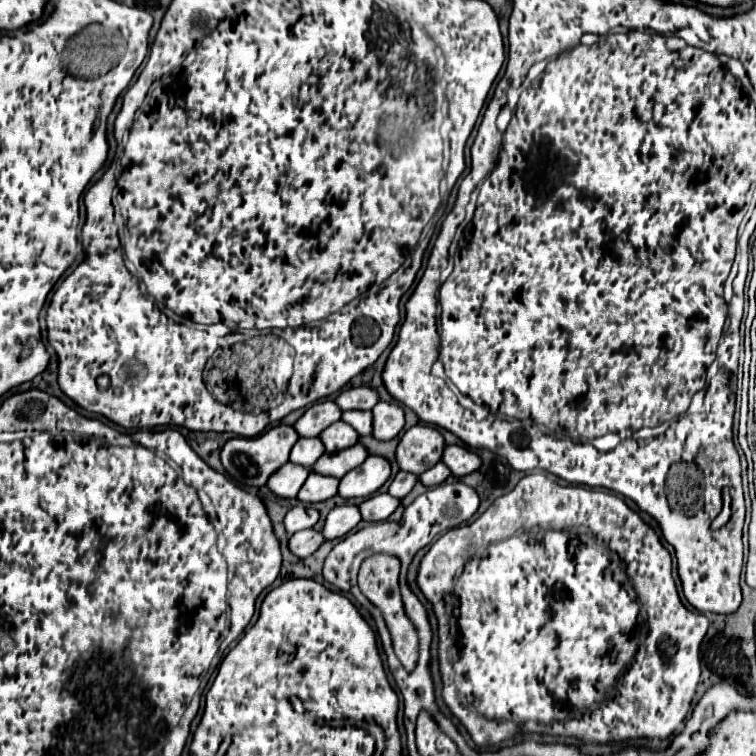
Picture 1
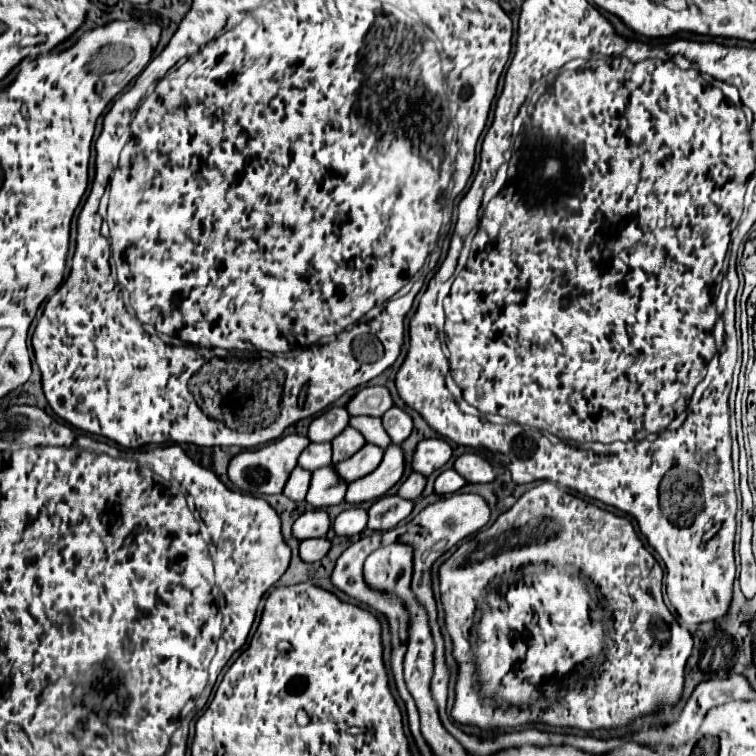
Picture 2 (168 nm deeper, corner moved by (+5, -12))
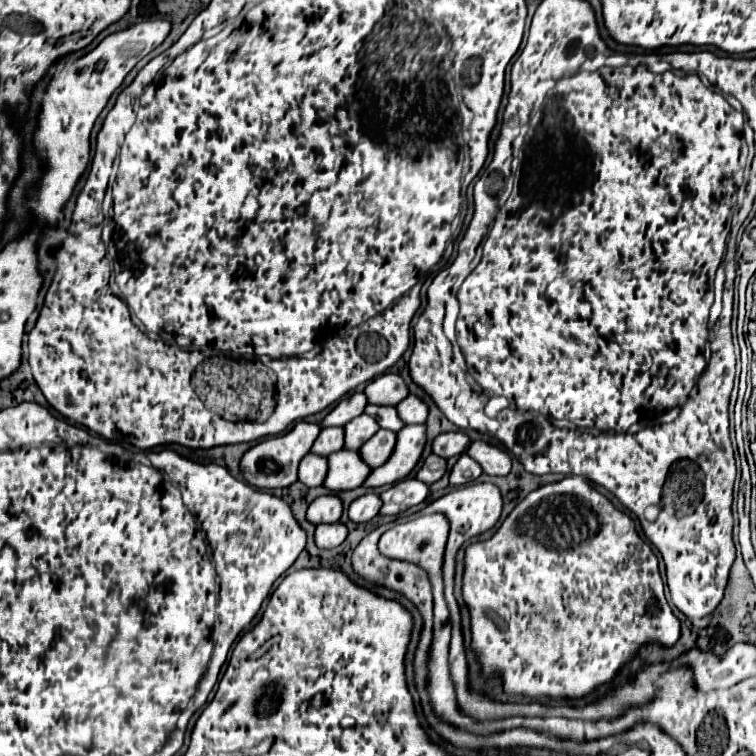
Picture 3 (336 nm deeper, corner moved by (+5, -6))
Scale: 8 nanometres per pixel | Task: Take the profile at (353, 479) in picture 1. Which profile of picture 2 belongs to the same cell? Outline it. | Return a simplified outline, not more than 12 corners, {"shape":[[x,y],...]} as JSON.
{"shape":[[386,448],[382,464],[348,484],[346,502],[382,498],[404,474],[404,450]]}

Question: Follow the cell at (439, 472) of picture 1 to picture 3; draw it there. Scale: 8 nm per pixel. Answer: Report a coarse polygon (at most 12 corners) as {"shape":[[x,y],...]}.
{"shape":[[466,454],[450,470],[450,486],[474,482],[482,468]]}

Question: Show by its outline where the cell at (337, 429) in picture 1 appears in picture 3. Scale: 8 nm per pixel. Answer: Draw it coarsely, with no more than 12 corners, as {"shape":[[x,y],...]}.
{"shape":[[366,414],[344,426],[344,450],[358,450],[380,426]]}

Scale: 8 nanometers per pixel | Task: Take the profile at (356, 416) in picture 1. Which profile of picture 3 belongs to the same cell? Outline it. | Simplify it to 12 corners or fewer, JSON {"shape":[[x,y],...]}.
{"shape":[[368,404],[364,414],[372,416],[384,430],[404,428],[392,406]]}

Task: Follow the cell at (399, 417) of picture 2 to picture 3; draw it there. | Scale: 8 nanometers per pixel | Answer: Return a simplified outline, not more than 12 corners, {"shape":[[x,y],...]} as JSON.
{"shape":[[412,394],[398,402],[404,424],[424,424],[428,406]]}

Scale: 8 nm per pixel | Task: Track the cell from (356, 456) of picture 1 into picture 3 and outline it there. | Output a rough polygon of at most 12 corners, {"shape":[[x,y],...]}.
{"shape":[[378,430],[358,452],[370,468],[388,460],[394,432]]}

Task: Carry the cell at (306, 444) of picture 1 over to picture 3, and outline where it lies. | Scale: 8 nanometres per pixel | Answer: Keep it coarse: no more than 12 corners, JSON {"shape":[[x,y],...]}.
{"shape":[[322,428],[310,452],[342,450],[344,428]]}

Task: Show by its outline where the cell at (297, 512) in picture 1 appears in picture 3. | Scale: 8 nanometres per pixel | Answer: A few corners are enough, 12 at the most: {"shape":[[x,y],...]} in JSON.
{"shape":[[338,496],[316,498],[306,512],[314,526],[342,516]]}

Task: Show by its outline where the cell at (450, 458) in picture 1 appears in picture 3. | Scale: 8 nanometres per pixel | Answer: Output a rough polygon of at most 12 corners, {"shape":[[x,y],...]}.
{"shape":[[484,440],[470,444],[466,454],[488,476],[510,472],[510,454]]}

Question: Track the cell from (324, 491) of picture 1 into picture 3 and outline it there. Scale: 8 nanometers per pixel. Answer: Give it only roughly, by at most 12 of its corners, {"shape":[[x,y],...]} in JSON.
{"shape":[[358,452],[328,456],[322,486],[330,492],[354,490],[370,468]]}

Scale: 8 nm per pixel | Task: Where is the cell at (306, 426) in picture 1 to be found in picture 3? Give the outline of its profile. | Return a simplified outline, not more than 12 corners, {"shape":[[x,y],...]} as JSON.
{"shape":[[364,392],[344,396],[322,420],[322,428],[344,426],[366,406]]}

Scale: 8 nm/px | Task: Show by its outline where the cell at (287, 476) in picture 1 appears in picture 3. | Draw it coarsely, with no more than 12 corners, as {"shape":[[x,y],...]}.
{"shape":[[306,454],[298,468],[298,482],[320,486],[328,462],[324,456]]}

